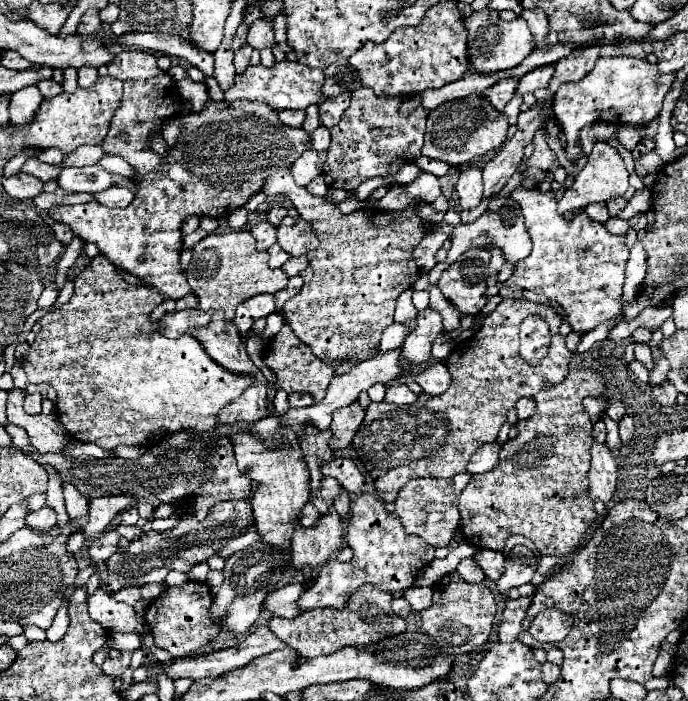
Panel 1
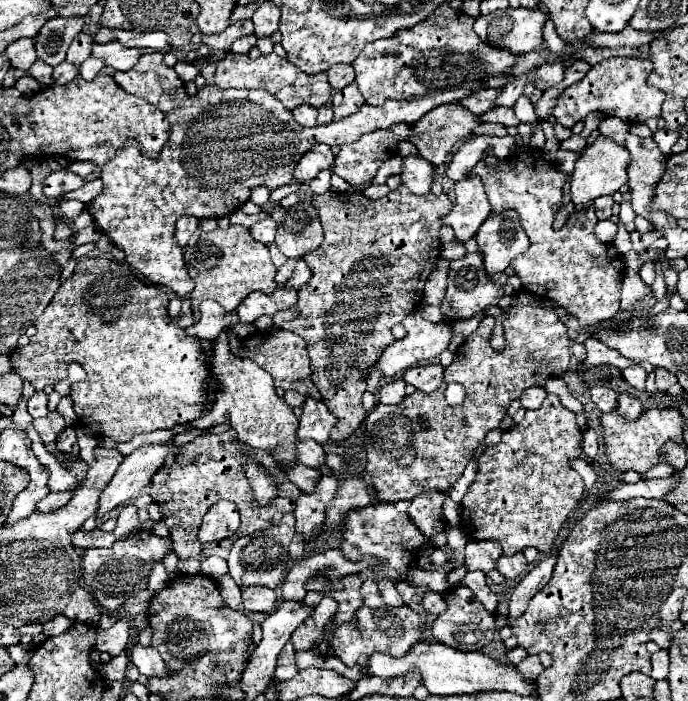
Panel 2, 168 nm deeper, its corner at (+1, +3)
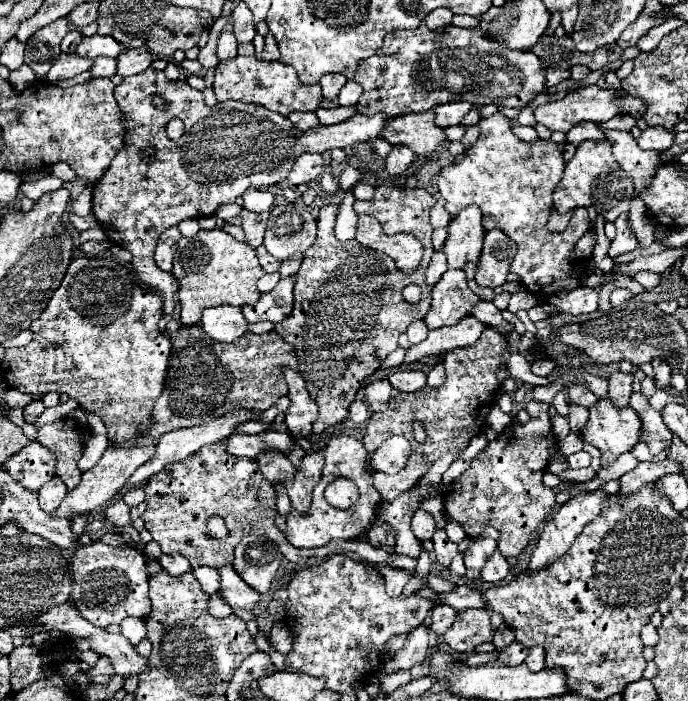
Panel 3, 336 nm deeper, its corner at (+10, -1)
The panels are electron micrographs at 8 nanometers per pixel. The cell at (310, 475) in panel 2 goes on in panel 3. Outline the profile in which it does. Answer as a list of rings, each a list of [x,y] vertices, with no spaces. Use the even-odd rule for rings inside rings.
[[[264,452],[260,454],[258,458],[258,464],[260,464],[260,470],[264,474],[266,480],[270,480],[272,484],[276,480],[280,482],[286,482],[286,480],[292,480],[292,476],[296,476],[296,468],[292,466],[292,462],[282,456],[280,452]]]

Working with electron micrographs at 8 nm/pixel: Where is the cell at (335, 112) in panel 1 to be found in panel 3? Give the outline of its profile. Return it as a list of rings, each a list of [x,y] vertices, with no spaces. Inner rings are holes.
[[[348,80],[342,92],[338,94],[338,106],[356,106],[360,94],[362,94],[360,84],[356,84],[354,80]]]

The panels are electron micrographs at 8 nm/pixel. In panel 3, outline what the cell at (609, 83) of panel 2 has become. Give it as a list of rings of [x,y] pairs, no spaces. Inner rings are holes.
[[[590,84],[590,86],[578,88],[574,92],[568,92],[562,100],[542,104],[534,110],[534,116],[540,124],[548,126],[550,130],[558,130],[558,132],[568,132],[574,124],[584,122],[584,120],[602,122],[602,120],[610,120],[618,114],[630,114],[632,118],[642,118],[644,116],[644,100],[638,100],[636,96],[628,96],[624,90],[600,88],[598,84]]]

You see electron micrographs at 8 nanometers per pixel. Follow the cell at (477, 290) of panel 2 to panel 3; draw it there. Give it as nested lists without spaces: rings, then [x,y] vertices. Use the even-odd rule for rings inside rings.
[[[446,270],[432,290],[432,304],[424,318],[430,330],[458,324],[464,316],[472,314],[472,308],[482,302],[468,284],[464,270]]]

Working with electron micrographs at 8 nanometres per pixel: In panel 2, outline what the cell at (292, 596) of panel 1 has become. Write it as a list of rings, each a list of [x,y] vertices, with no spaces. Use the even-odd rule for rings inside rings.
[[[241,586],[245,610],[251,612],[273,612],[277,608],[277,594],[271,588],[263,586]]]

